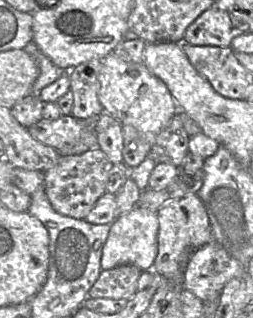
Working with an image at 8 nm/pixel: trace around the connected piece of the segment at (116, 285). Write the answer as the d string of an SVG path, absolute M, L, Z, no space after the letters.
M132 264L122 265L111 270L102 270L90 289L88 298L130 300L138 291L138 280L142 272Z

